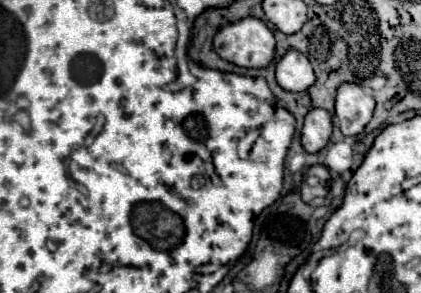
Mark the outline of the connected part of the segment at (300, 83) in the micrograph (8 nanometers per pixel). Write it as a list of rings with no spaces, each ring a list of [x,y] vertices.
[[[289,49],[281,57],[281,61],[275,67],[275,77],[285,91],[305,91],[315,81],[309,59],[295,49]]]

